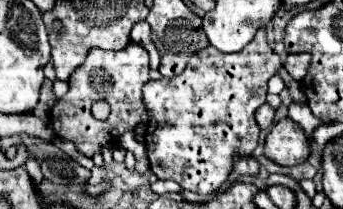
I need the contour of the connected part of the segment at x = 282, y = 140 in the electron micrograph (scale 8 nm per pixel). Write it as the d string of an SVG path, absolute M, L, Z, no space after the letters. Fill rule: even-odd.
M287 117L269 131L263 155L277 165L299 165L309 157L309 141L303 129Z

